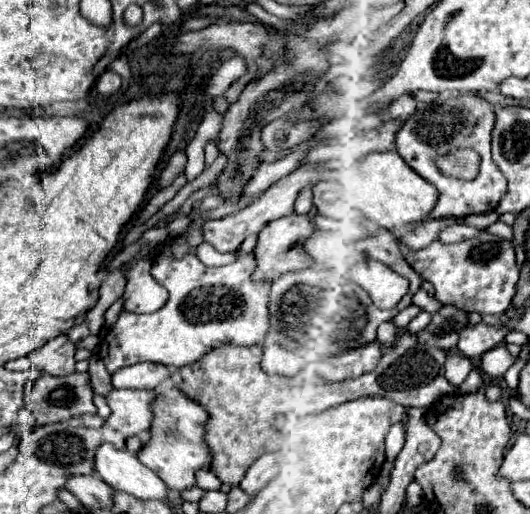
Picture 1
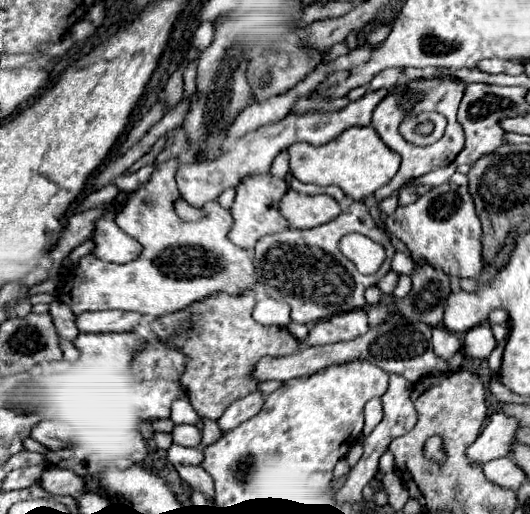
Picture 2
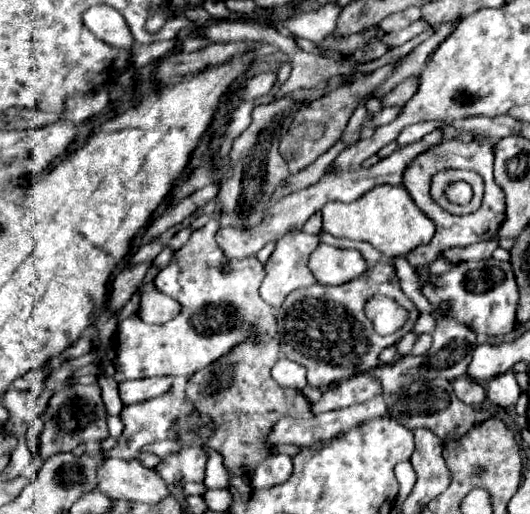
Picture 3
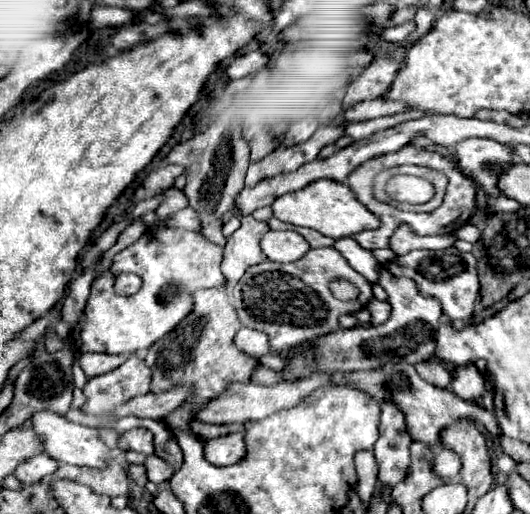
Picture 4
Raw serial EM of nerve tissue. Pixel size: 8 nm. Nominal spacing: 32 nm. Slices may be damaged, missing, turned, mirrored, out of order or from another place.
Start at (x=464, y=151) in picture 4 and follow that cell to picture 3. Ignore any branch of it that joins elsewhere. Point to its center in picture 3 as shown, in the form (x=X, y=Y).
(x=520, y=162)

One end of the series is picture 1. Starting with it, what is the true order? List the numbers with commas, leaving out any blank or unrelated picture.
1, 2, 3, 4

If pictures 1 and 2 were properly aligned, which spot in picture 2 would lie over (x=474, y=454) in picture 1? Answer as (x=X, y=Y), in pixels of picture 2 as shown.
(x=451, y=429)

